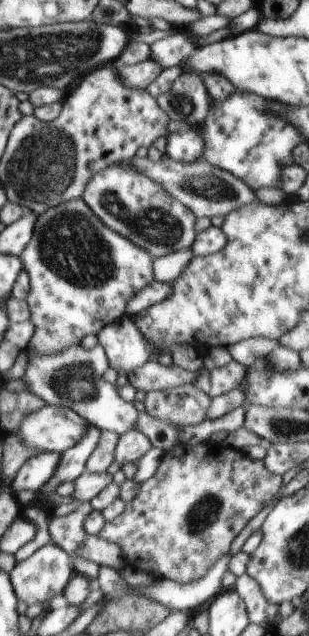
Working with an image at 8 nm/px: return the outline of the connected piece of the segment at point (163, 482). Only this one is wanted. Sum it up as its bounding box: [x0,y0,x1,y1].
[98,443,283,584]

